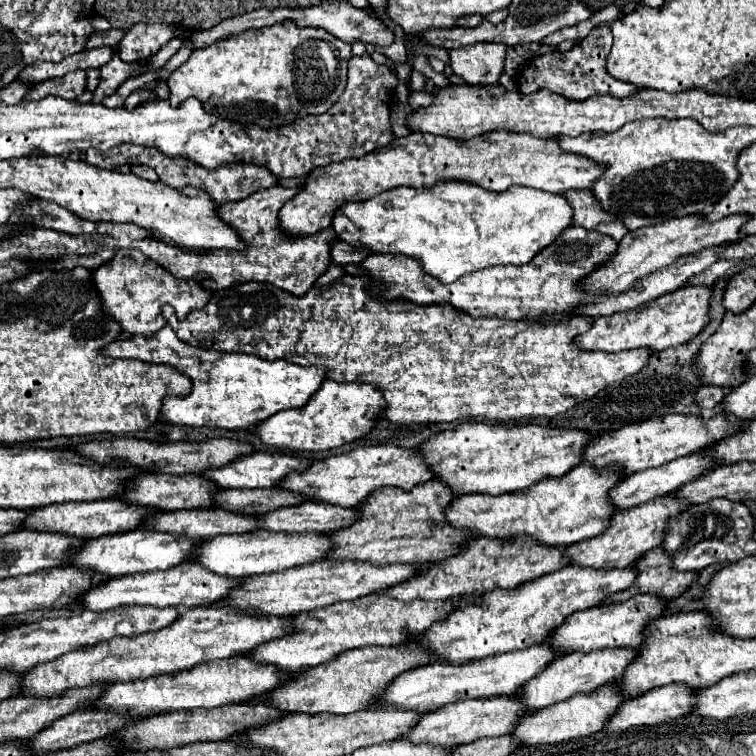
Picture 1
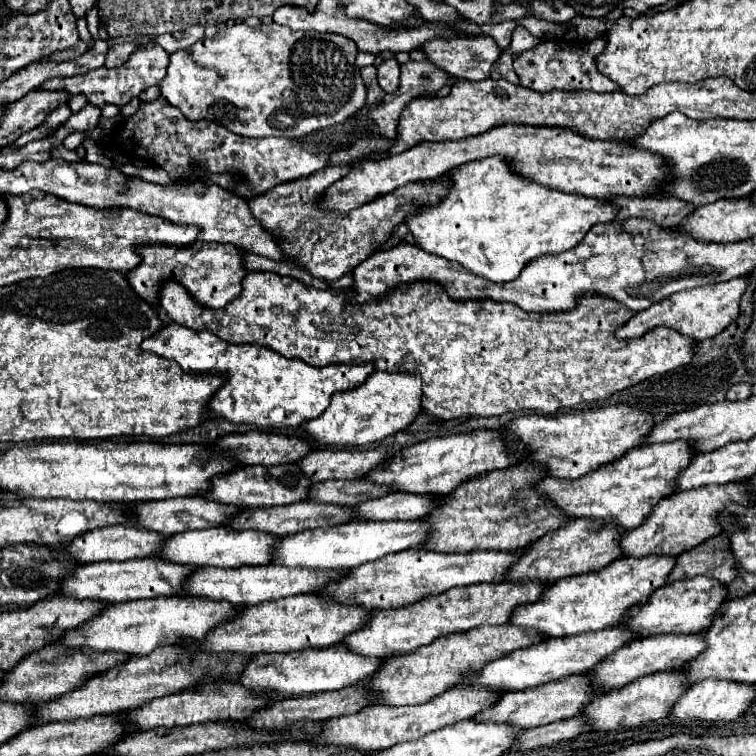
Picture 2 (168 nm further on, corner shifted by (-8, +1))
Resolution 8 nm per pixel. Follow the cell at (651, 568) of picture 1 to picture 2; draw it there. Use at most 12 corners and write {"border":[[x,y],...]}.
{"border":[[717,535],[677,557],[669,583],[697,575],[729,585],[737,565]]}

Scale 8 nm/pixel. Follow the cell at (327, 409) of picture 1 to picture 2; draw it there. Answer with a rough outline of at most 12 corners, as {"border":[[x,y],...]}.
{"border":[[375,371],[305,431],[361,447],[421,413],[421,377]]}

